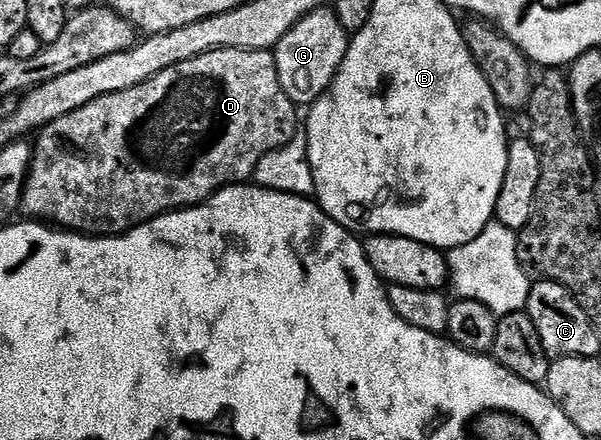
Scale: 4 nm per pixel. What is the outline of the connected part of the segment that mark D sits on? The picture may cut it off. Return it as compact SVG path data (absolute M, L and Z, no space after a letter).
M218 48L200 56L194 56L189 58L189 62L177 62L177 66L169 66L161 70L161 74L149 78L143 84L133 86L133 90L121 90L121 94L105 94L89 102L89 106L81 106L81 110L73 110L65 114L65 118L57 118L52 124L45 125L33 140L31 168L25 174L23 195L19 197L19 208L27 215L24 217L34 218L39 222L50 222L64 230L81 232L89 236L117 236L132 227L133 222L146 222L163 215L164 212L193 208L209 199L214 192L227 187L228 184L250 181L255 175L257 162L261 162L265 154L277 150L297 135L295 112L297 112L296 104L287 97L279 81L274 51L254 52Z

